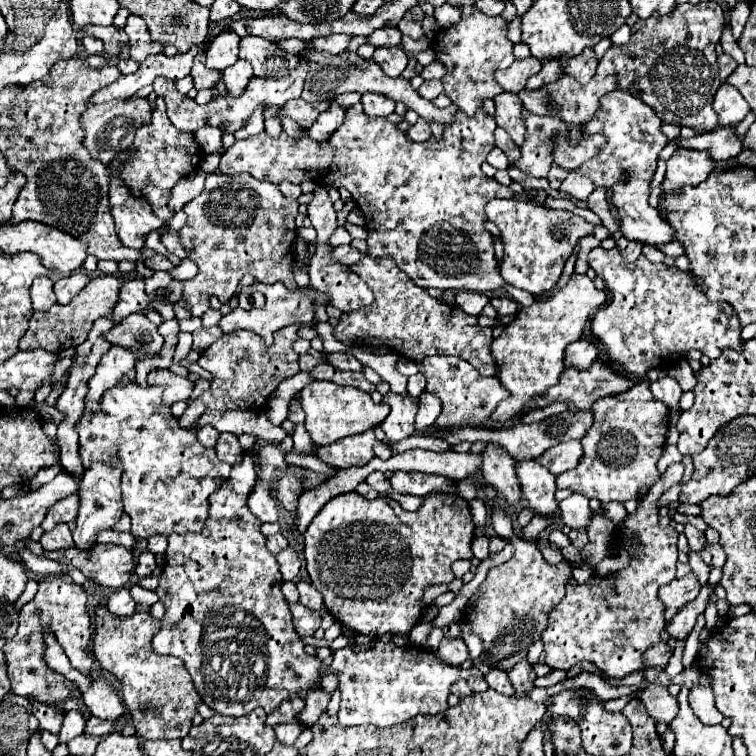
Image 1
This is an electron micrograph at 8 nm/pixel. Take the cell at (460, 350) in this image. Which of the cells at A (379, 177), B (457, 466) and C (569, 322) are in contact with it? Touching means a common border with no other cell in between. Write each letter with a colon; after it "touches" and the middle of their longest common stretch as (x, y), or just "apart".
A: touches (399, 269)
B: apart
C: touches (491, 352)

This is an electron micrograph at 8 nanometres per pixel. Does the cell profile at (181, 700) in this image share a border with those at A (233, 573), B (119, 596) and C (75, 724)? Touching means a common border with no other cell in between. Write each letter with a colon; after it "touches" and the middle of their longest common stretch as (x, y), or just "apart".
A: touches (177, 657)
B: touches (117, 615)
C: apart

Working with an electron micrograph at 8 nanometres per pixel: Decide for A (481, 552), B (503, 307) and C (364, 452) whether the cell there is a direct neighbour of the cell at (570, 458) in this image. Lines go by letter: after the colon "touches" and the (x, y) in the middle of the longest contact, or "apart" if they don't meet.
A: apart
B: apart
C: apart

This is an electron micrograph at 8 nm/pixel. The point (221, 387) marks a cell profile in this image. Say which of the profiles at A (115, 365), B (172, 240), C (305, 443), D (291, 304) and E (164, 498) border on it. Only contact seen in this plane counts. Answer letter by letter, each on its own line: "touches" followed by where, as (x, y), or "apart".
A: apart
B: apart
C: apart
D: touches (259, 336)
E: touches (183, 427)

